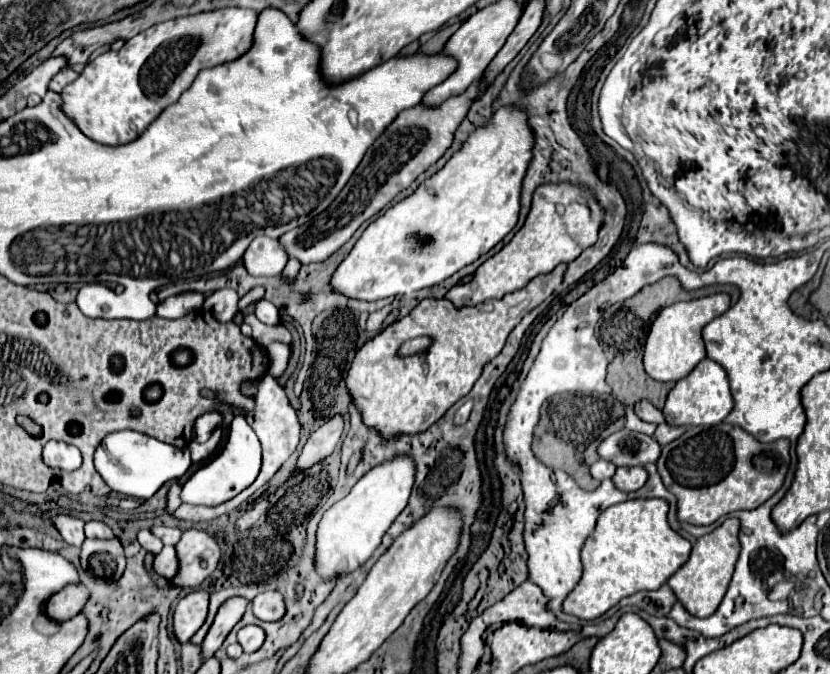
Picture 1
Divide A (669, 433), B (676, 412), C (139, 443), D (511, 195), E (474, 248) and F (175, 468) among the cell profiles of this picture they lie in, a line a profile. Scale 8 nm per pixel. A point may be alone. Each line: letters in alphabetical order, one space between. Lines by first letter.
A
B
C F
D E

